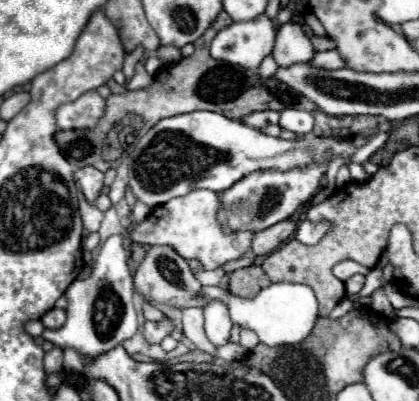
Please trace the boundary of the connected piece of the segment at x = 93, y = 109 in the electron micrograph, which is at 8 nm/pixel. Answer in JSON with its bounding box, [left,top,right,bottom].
[56,90,106,130]

